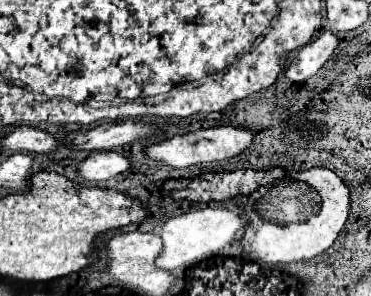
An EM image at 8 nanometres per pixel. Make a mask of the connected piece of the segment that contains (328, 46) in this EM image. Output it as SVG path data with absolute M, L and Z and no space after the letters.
M321 31L321 35L315 41L307 43L305 47L293 53L291 67L285 69L285 77L289 77L293 83L305 83L331 59L337 45L337 35L333 35L331 31Z

